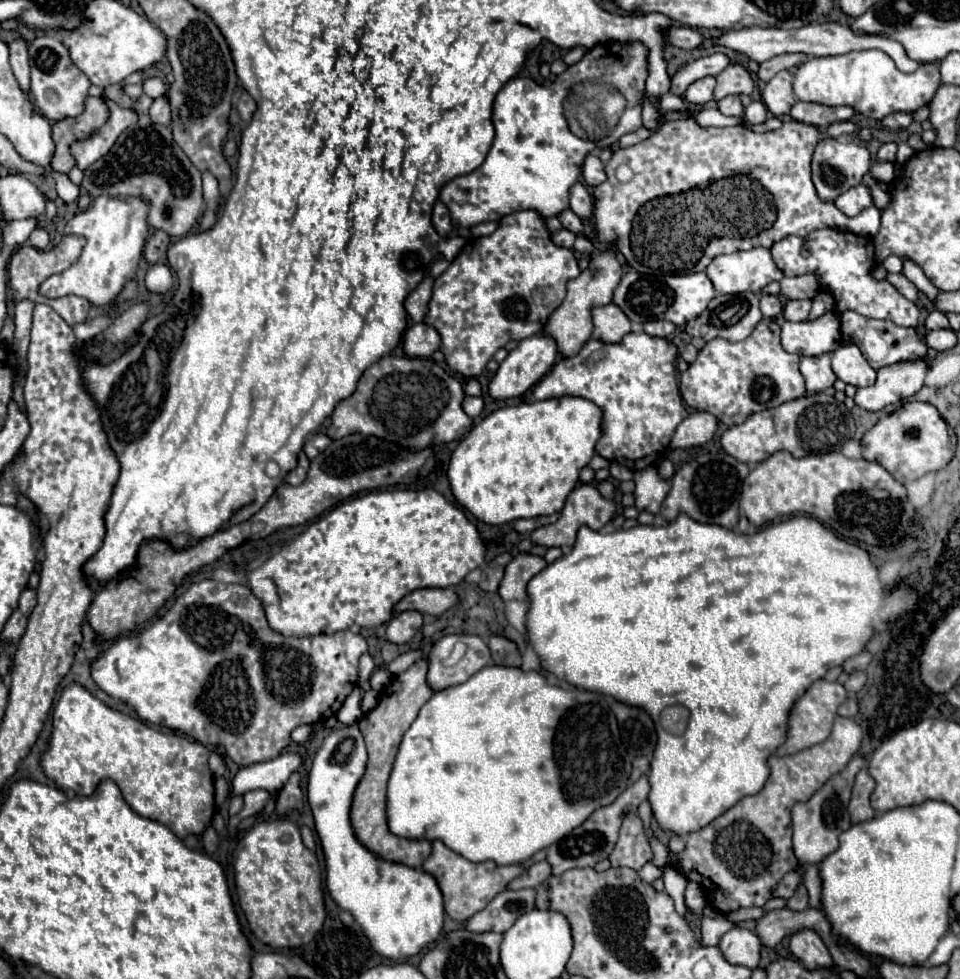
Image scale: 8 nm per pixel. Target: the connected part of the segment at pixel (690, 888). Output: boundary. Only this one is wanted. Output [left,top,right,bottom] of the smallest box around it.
[686,881,708,913]

